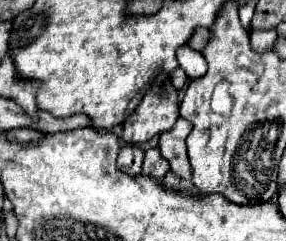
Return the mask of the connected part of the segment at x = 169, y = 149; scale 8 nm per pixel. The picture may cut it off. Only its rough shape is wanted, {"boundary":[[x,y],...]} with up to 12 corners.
{"boundary":[[186,119],[160,135],[158,149],[170,169],[190,179]]}

